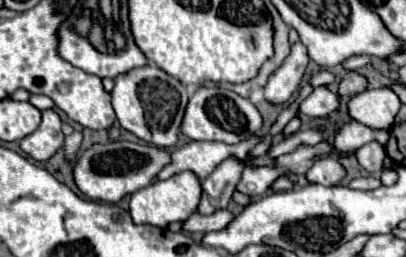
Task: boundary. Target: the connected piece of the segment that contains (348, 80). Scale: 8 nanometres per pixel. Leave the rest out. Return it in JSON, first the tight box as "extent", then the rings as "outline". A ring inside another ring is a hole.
{"extent":[339,72,367,114],"outline":[[[347,72],[343,76],[343,80],[339,82],[339,96],[341,96],[341,108],[339,108],[339,112],[341,114],[349,114],[349,110],[347,110],[349,100],[353,96],[361,94],[363,90],[367,90],[367,78],[361,76],[361,74],[357,74],[357,72]]]}

